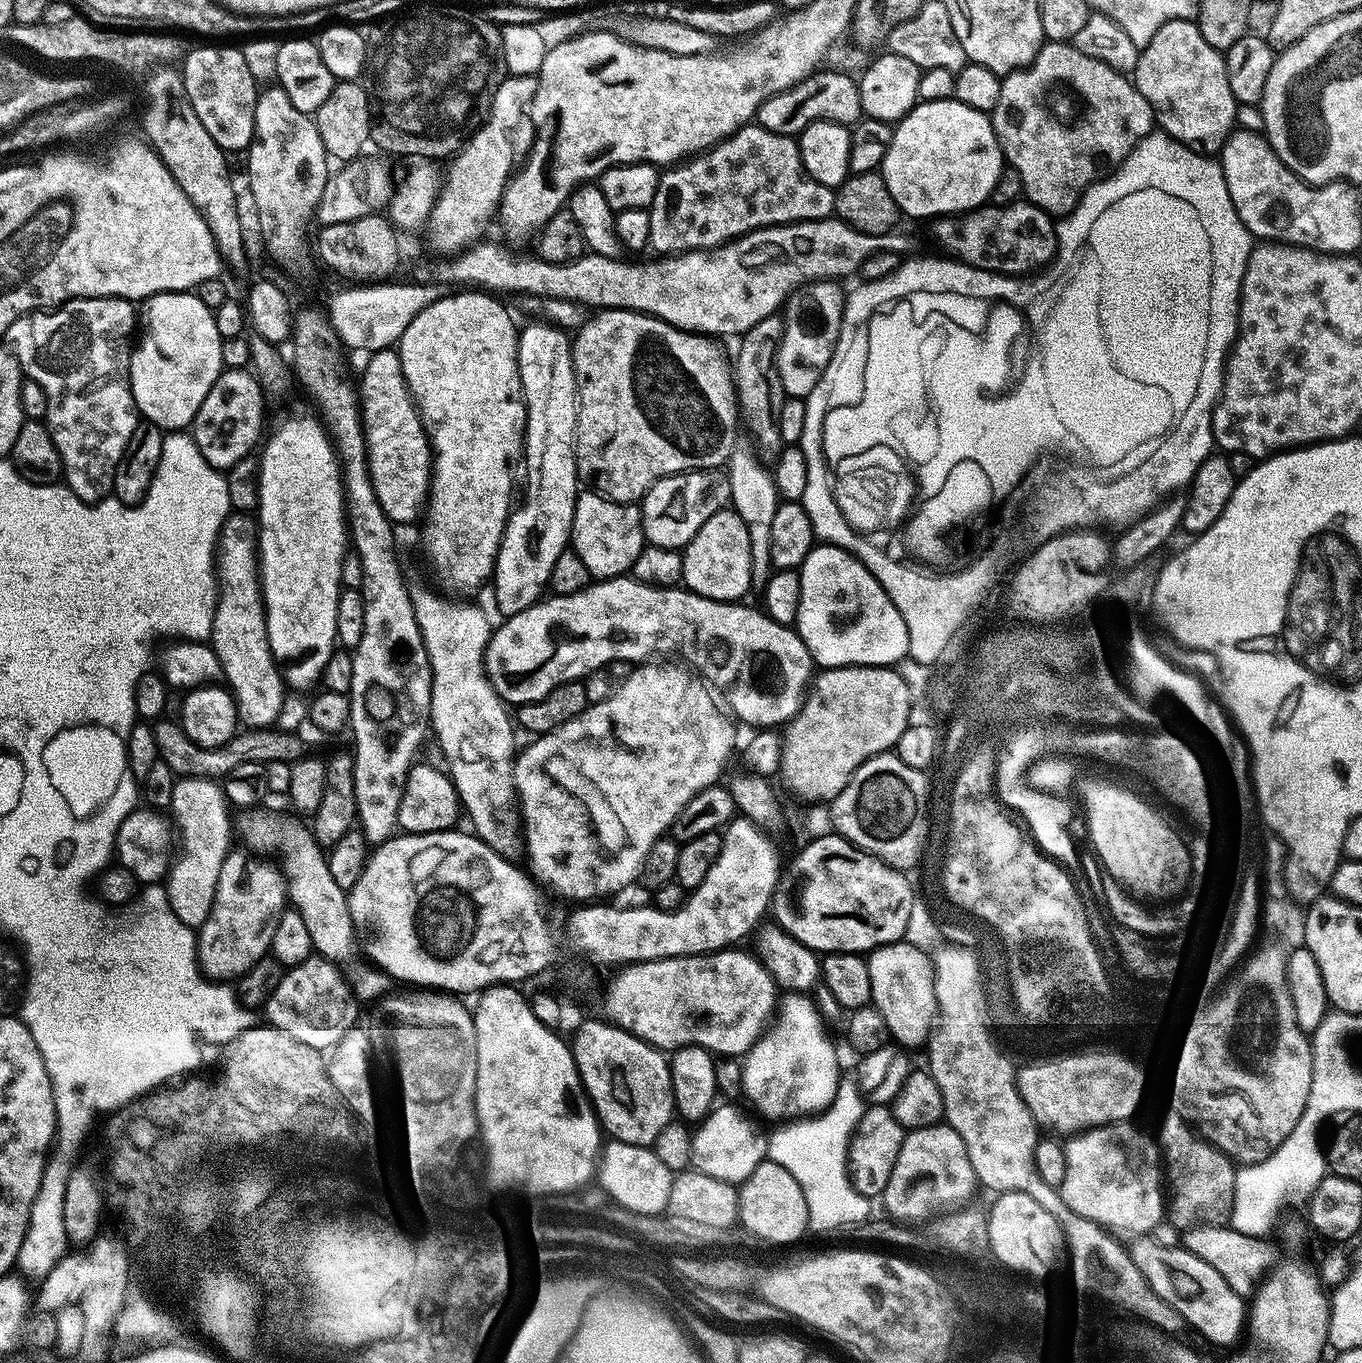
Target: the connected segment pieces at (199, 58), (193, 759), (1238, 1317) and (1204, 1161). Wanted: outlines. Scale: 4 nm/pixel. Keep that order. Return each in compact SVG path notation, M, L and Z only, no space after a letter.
M216 42L205 44L208 44L205 48L194 49L184 60L184 89L190 106L194 106L194 114L198 114L198 122L206 126L210 138L214 138L225 153L233 154L239 148L247 149L256 135L258 81L252 76L239 47L219 48Z
M160 718L152 724L154 736L158 742L158 754L160 759L170 766L177 777L187 778L190 776L203 776L205 778L227 778L231 772L242 762L254 762L255 764L267 765L272 762L291 762L299 760L305 755L306 748L296 736L288 732L272 732L276 730L246 730L232 737L232 741L222 745L221 748L203 748L198 746L186 735L175 719L166 720Z
M1183 1246L1173 1247L1171 1254L1162 1257L1162 1262L1168 1266L1170 1272L1182 1274L1194 1282L1194 1286L1192 1284L1188 1286L1194 1292L1186 1292L1182 1298L1178 1298L1181 1305L1177 1311L1183 1314L1187 1323L1192 1328L1196 1327L1205 1341L1214 1338L1214 1346L1234 1343L1243 1326L1245 1329L1248 1318L1243 1297L1237 1295L1234 1290L1230 1290L1230 1286L1226 1286L1226 1282L1214 1270L1214 1266L1202 1262L1202 1258L1198 1258Z
M1175 1109L1167 1111L1158 1135L1166 1174L1174 1184L1174 1200L1169 1201L1166 1210L1167 1221L1179 1230L1187 1230L1199 1224L1219 1223L1227 1215L1232 1203L1235 1165L1223 1152L1196 1135Z

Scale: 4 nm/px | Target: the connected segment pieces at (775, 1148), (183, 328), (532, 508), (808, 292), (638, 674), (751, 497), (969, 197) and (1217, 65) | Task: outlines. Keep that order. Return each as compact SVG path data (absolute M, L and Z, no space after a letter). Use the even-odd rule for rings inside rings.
M848 1074L843 1075L835 1098L822 1112L783 1123L786 1125L769 1135L767 1157L778 1166L786 1166L786 1170L798 1178L798 1184L806 1194L808 1226L813 1233L832 1232L843 1224L860 1226L869 1219L869 1197L856 1187L850 1175L852 1141L866 1114L862 1096L859 1081Z
M191 291L159 292L157 296L147 297L142 307L142 331L132 349L132 359L128 361L128 382L132 386L136 411L147 423L156 424L162 430L187 429L224 368L216 317L213 309L202 306Z
M528 324L519 329L518 370L524 407L528 409L528 423L524 429L522 469L528 477L524 480L524 505L511 509L500 549L496 555L494 581L496 580L496 604L505 617L526 610L545 595L550 570L558 562L558 554L569 547L572 535L572 519L578 495L576 475L576 371L572 365L572 340L560 328L552 324Z
M822 280L804 285L788 297L786 311L783 313L784 340L776 351L774 372L778 384L784 387L788 398L808 397L818 378L822 378L826 366L836 349L840 337L840 327L844 321L845 293L840 293L837 283Z
M644 662L636 668L620 684L620 689L609 700L589 703L588 709L578 718L558 726L553 732L535 737L528 749L521 751L514 760L516 774L516 795L518 797L518 812L522 817L522 840L528 847L528 856L532 859L531 871L537 877L541 876L550 887L564 896L569 896L576 902L592 902L597 898L612 898L615 892L628 888L637 883L640 871L644 869L644 859L650 854L656 840L661 839L671 829L677 814L692 801L704 788L711 788L724 772L724 763L732 752L732 724L733 721L712 701L707 692L703 679L689 674L683 667L663 668L660 662Z
M737 446L732 449L726 465L726 475L730 482L732 495L730 507L746 522L750 530L750 554L752 555L752 588L762 590L768 584L768 577L774 569L770 558L770 526L774 526L774 510L778 503L776 482L771 471L766 469L765 461L751 447Z
M956 99L920 102L895 125L892 141L884 156L882 175L899 211L908 216L948 218L953 214L971 212L989 199L1000 173L1006 167L1000 143L992 129L991 119Z
M1171 20L1166 22L1154 38L1140 49L1140 57L1134 73L1136 89L1150 102L1152 115L1159 131L1164 132L1179 144L1193 148L1209 158L1215 157L1224 149L1229 136L1237 127L1237 102L1230 90L1230 78L1226 74L1224 56L1221 49L1210 46L1206 38L1202 38L1200 27L1192 20Z

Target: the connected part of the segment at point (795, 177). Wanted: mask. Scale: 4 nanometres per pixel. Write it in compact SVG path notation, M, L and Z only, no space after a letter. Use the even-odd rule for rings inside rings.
M752 122L743 128L737 128L731 136L727 136L719 144L714 144L711 148L660 172L658 190L654 194L654 202L648 212L648 217L650 218L650 238L648 243L651 251L662 252L658 254L683 254L685 252L718 248L722 244L735 241L748 232L755 232L759 228L773 228L776 224L800 224L803 220L827 220L833 215L835 196L836 193L833 189L827 188L822 182L818 182L808 173L806 166L802 166L800 146L793 137L771 132Z

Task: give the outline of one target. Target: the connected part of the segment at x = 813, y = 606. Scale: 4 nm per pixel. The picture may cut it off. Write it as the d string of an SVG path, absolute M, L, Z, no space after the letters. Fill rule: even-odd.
M821 543L814 546L810 550L808 557L804 559L804 563L798 569L800 578L800 605L798 606L798 614L794 621L794 627L804 639L805 646L810 650L813 661L821 669L825 668L845 668L848 664L874 664L877 666L896 666L901 659L908 656L908 622L902 618L902 614L898 614L898 606L894 606L894 602L890 602L890 598L886 594L886 590L874 578L874 574L860 560L850 552L836 547L835 544Z

